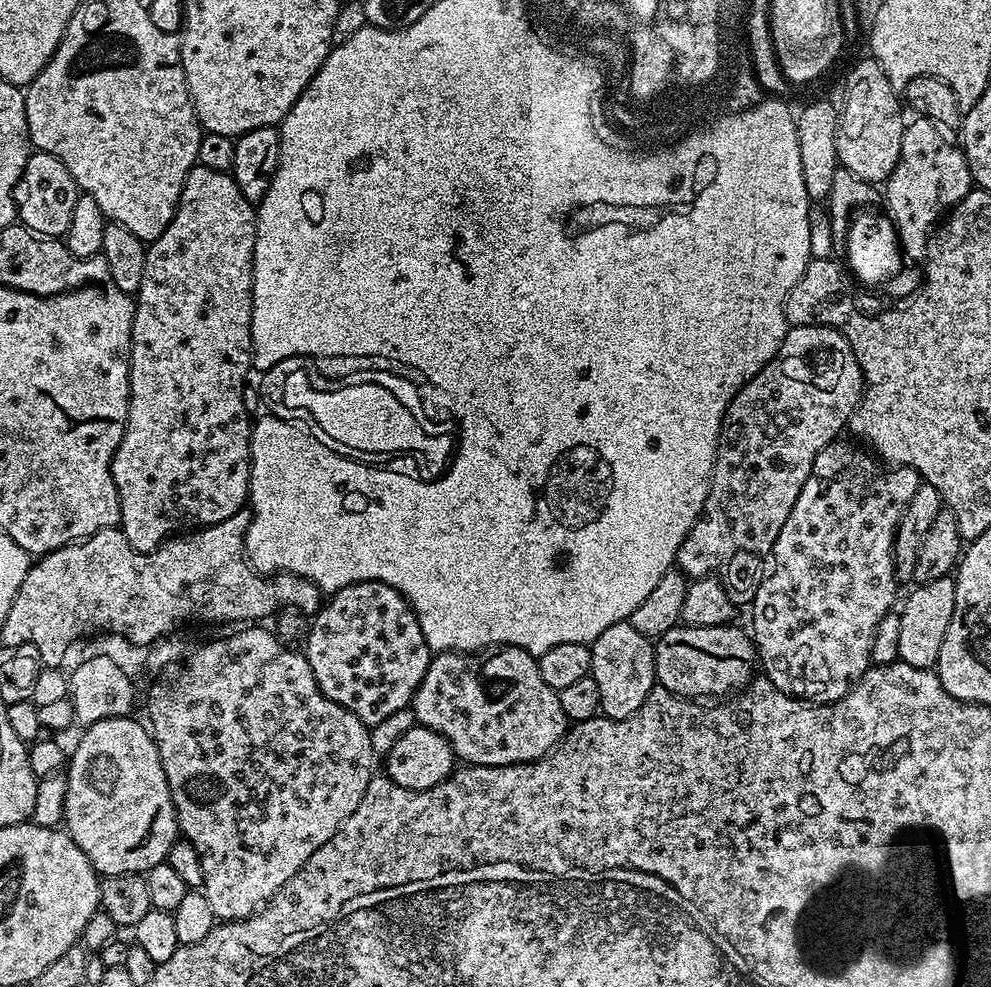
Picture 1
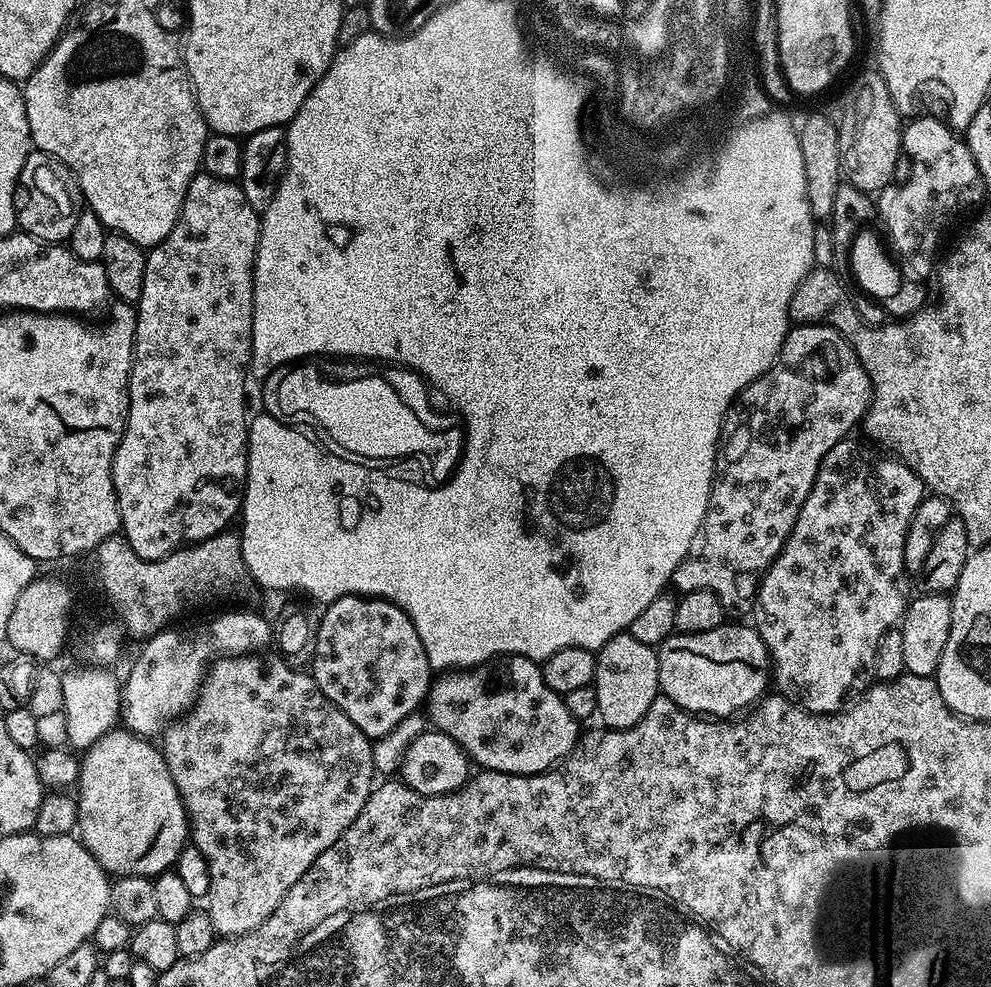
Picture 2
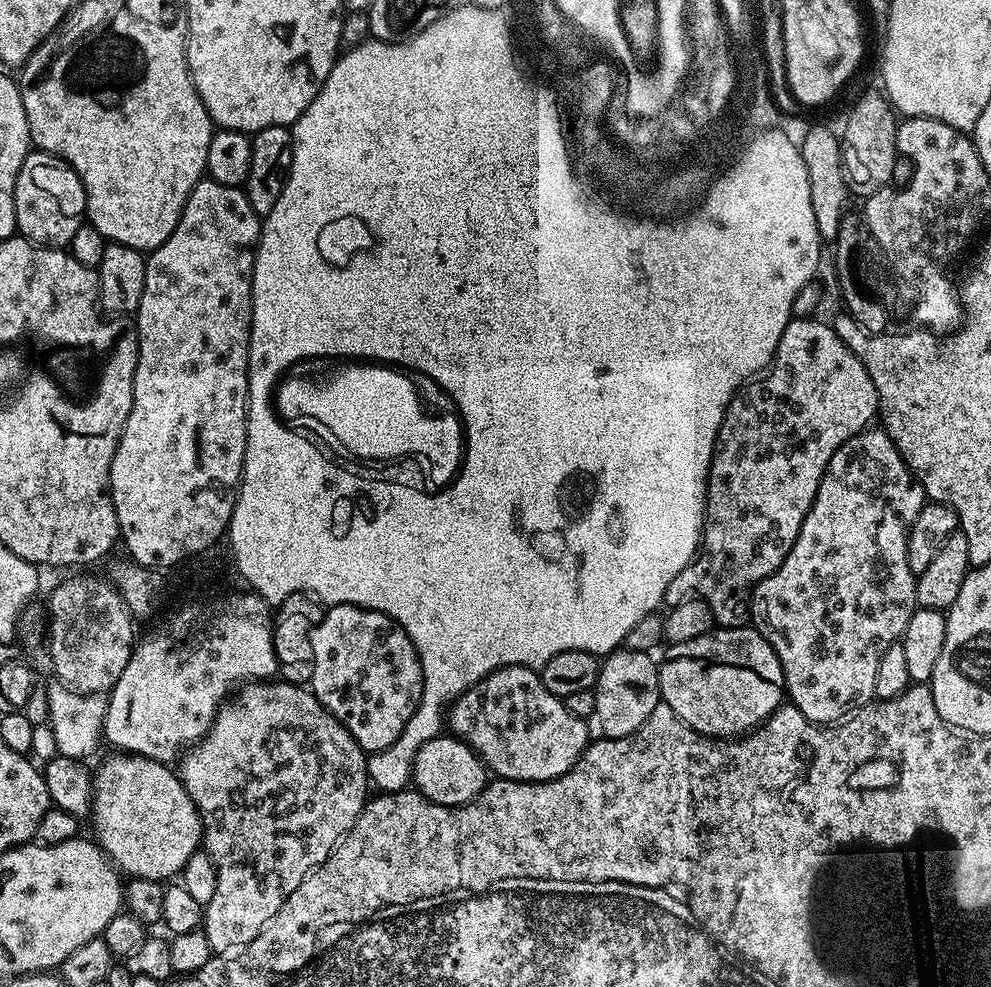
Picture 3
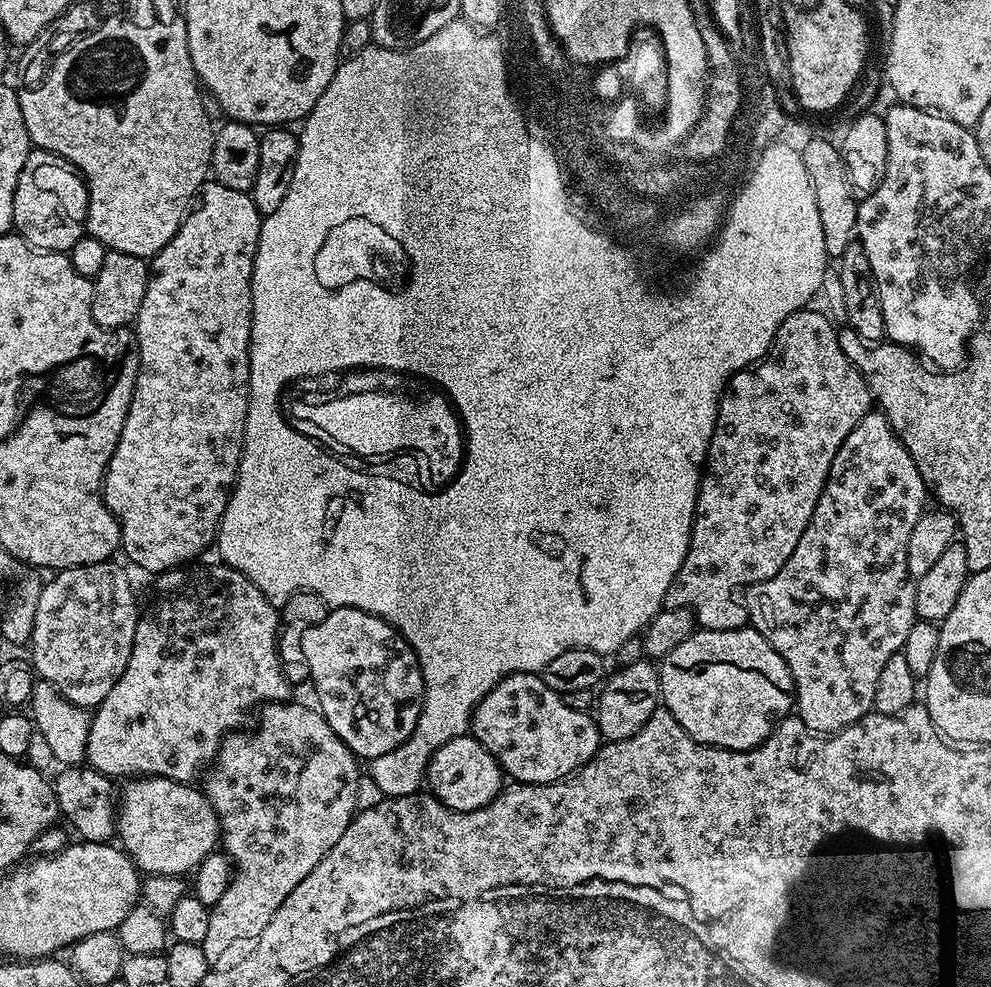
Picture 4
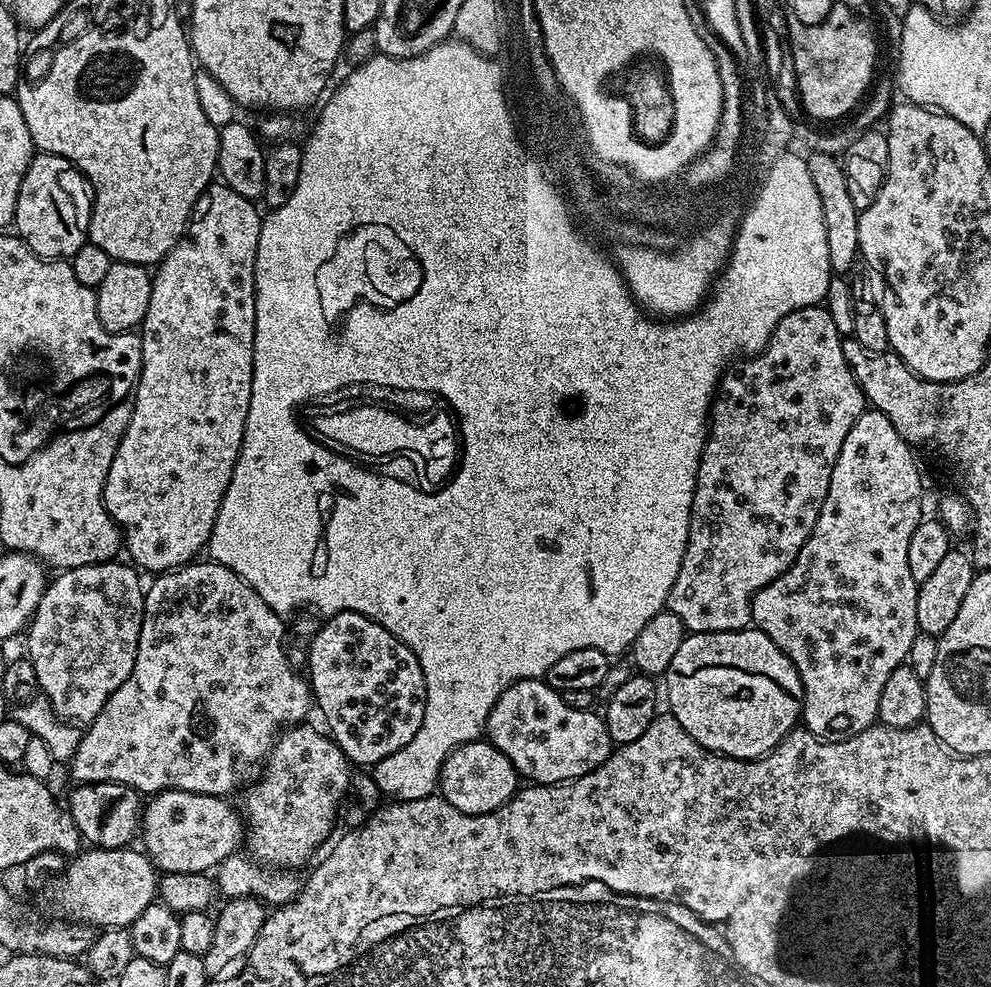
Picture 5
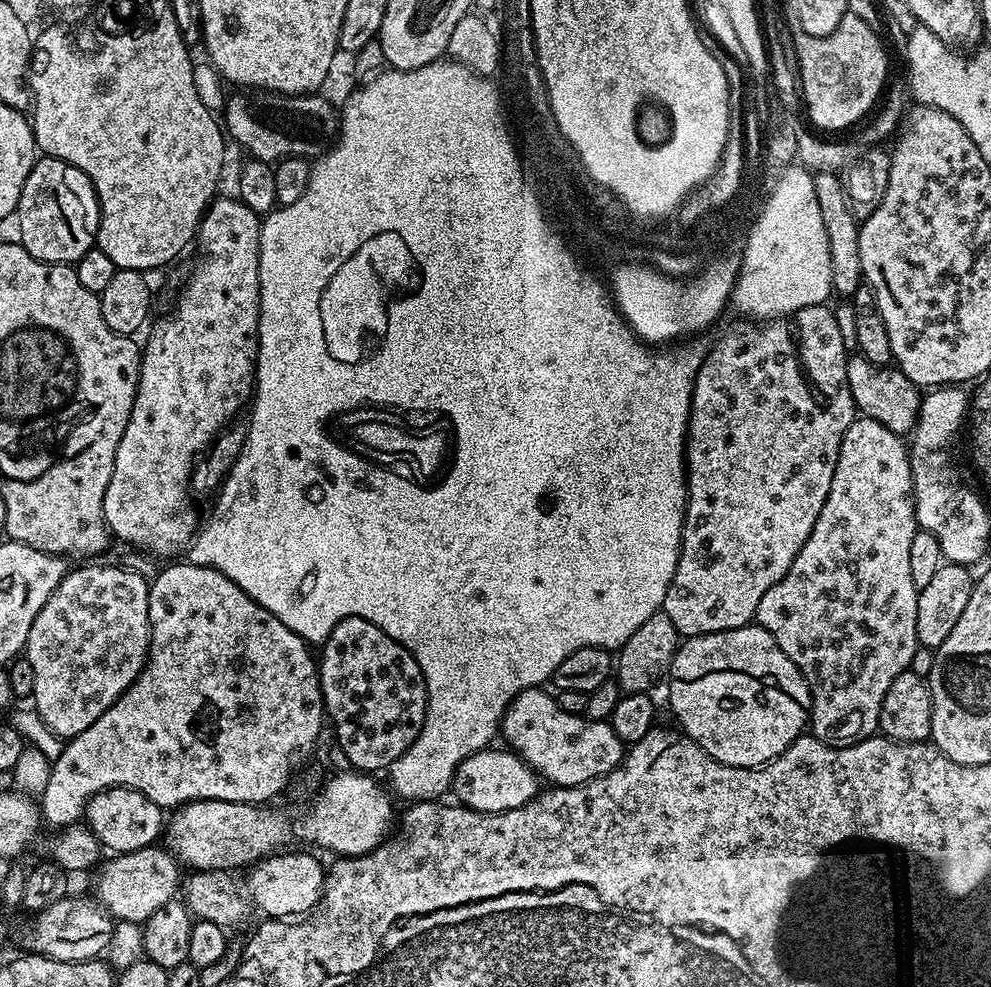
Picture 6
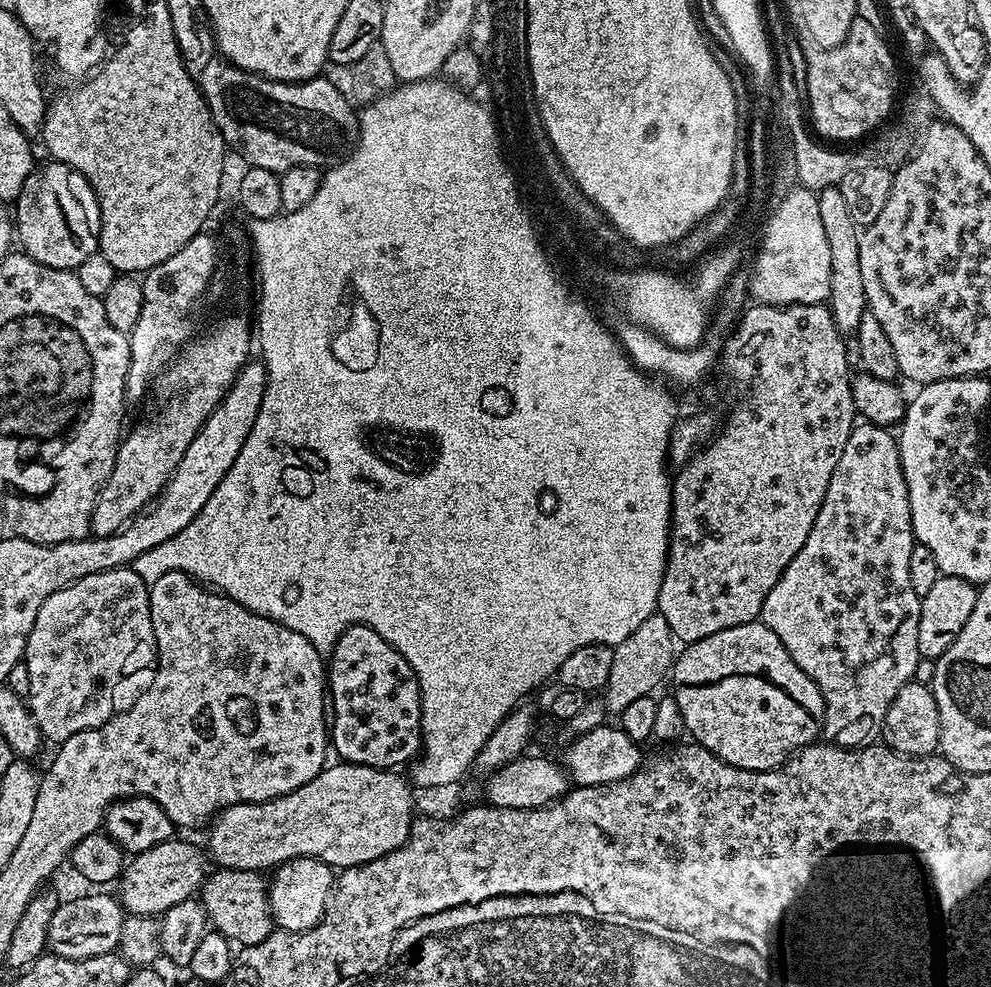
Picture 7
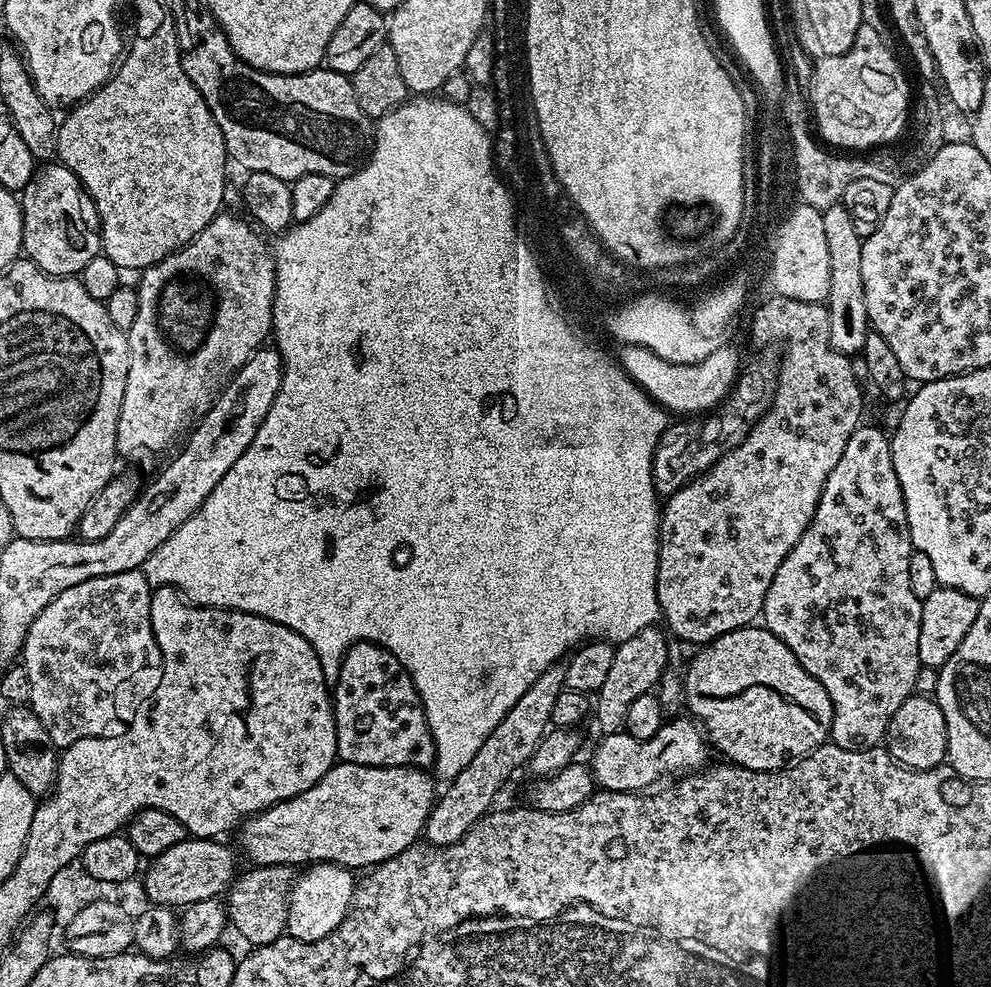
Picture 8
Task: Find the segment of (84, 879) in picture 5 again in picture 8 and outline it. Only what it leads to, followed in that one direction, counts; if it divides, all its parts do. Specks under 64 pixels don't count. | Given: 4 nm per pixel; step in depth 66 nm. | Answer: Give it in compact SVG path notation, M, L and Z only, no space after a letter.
M187 838L171 846L161 856L155 857L153 864L156 865L148 873L143 873L144 888L152 899L149 901L156 906L187 906L203 900L215 900L221 894L227 893L238 875L237 853L232 853L226 845L220 843L224 842L216 838Z

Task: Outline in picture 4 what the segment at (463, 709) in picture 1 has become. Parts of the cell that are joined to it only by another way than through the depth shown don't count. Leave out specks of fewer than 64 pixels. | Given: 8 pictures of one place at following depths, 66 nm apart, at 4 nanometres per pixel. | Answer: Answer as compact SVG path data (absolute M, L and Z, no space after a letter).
M534 672L510 674L497 682L490 690L490 694L486 694L486 698L482 698L482 702L478 702L478 706L473 710L470 732L471 735L476 737L478 743L499 762L505 777L511 778L517 784L552 784L556 780L565 780L568 776L572 775L577 768L582 767L586 762L590 762L590 758L594 758L594 754L600 749L602 743L600 730L596 726L595 719L593 719L589 713L570 710L570 706L566 706L563 696L554 690L550 690L550 686L546 686L543 675Z

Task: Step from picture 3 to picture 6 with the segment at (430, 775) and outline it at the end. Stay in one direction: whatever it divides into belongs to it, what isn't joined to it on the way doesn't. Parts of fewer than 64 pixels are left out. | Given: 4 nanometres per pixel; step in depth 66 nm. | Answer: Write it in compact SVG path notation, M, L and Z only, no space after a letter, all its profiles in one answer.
M489 746L483 752L470 754L470 758L456 767L451 791L456 792L455 799L463 807L473 808L475 812L505 812L526 806L526 802L533 800L541 791L541 781L521 756L503 747L496 747Z

